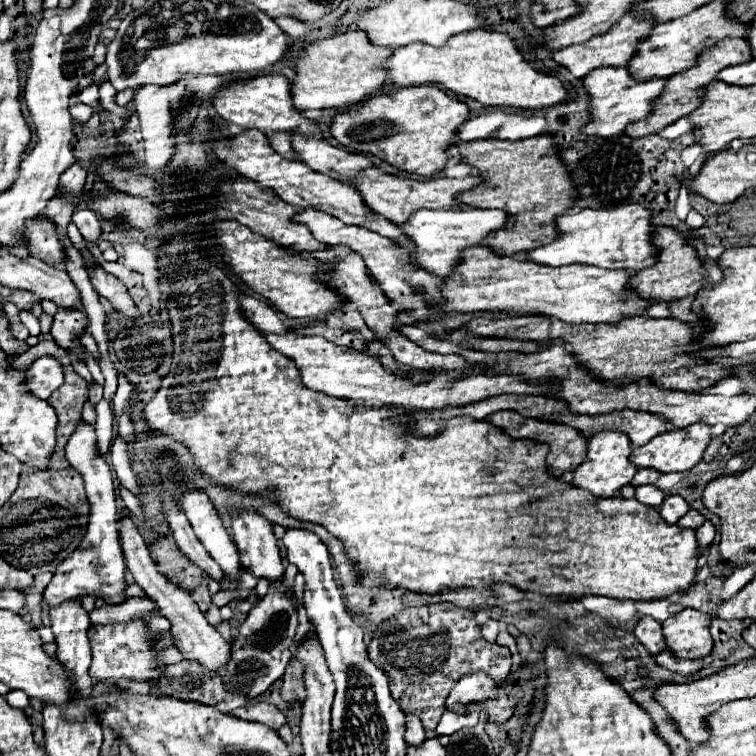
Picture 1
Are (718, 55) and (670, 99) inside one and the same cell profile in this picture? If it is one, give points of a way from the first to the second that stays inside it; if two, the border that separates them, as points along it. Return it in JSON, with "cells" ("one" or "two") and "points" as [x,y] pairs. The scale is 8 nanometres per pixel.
{"cells":"one","points":[[693,80]]}

